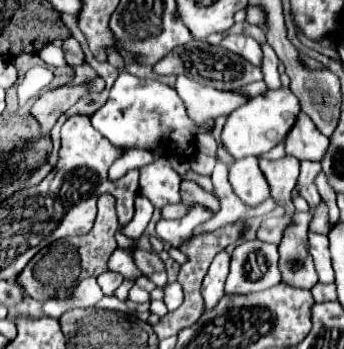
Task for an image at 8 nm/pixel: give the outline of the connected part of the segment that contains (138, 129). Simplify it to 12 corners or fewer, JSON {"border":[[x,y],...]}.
{"border":[[119,77],[91,125],[117,147],[163,145],[189,159],[197,129],[177,91]]}

